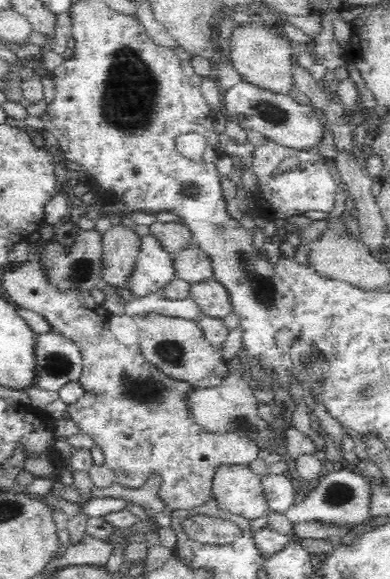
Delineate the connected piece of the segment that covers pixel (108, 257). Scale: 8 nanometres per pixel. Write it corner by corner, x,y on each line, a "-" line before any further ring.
126,224
111,226
103,234
102,280
117,288
126,288
126,281
141,249
141,236

